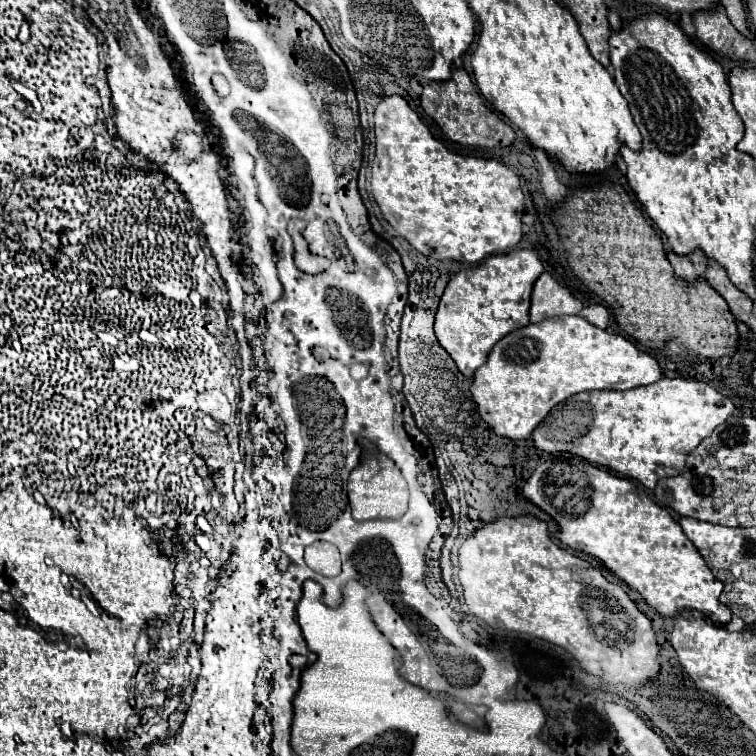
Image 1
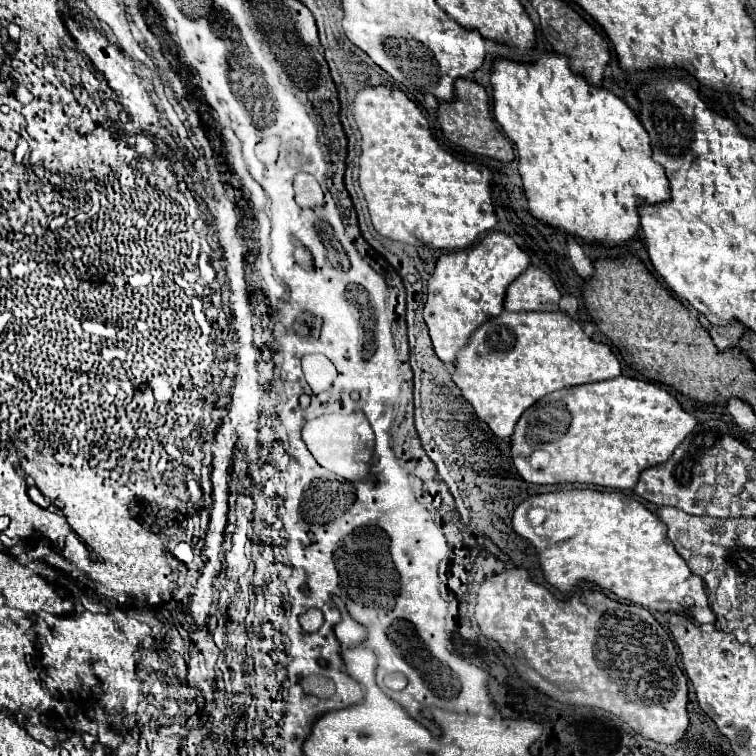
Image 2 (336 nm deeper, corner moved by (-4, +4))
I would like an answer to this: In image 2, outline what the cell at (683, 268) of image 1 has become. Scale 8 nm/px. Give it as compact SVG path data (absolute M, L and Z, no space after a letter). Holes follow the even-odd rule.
M732 322L730 326L712 326L710 336L714 340L716 346L720 346L720 350L730 350L732 346L738 346L738 340L744 334L744 326L740 322Z

